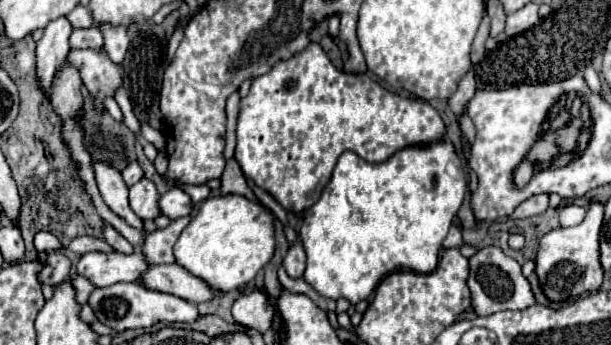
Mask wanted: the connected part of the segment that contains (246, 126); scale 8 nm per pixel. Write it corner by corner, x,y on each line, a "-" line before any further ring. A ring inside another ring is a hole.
310,43
304,51
256,77
250,91
240,101
238,127
236,127
236,161
246,177
260,189
268,191
286,211
300,213
318,201
322,189
332,177
332,169
344,151
354,151
368,163
382,163
394,153
410,145
432,145
446,137
442,117
428,103
418,103
396,93
386,91
368,75
354,75
338,71
318,43

